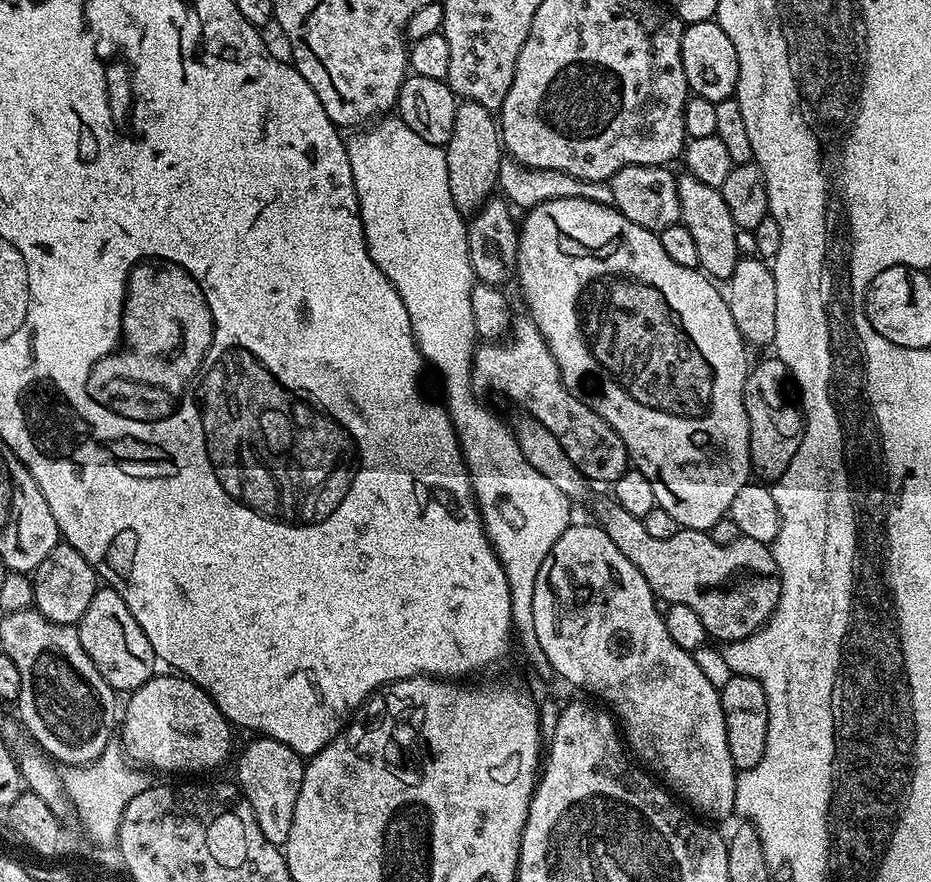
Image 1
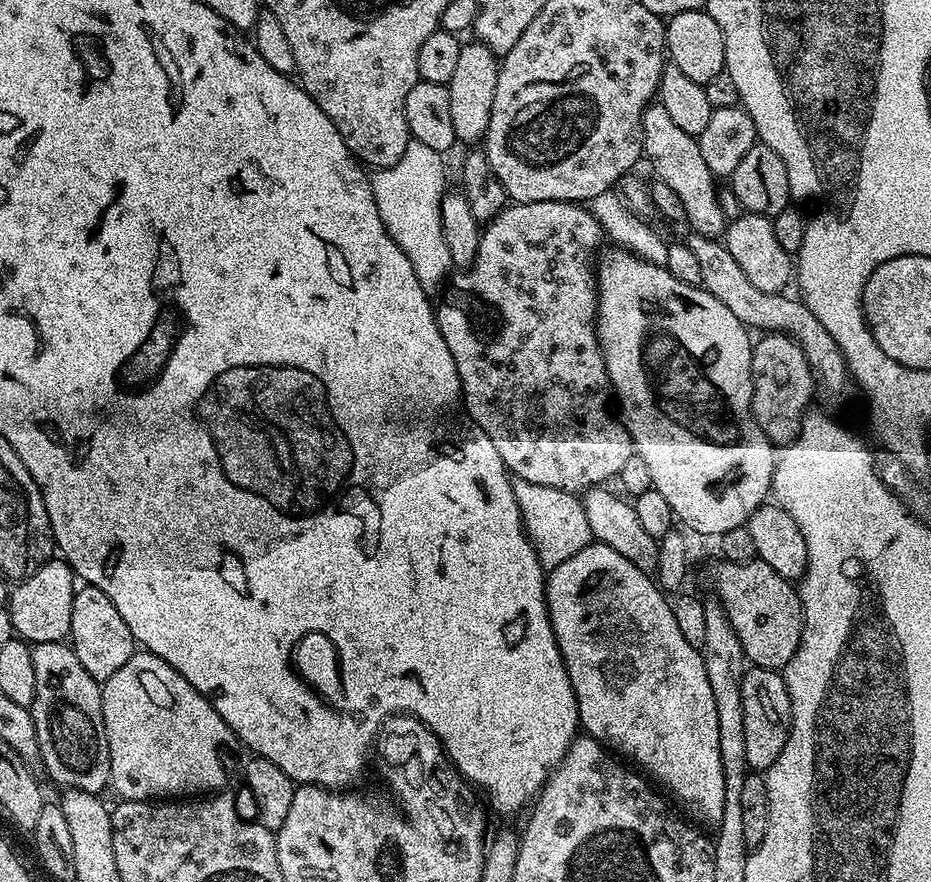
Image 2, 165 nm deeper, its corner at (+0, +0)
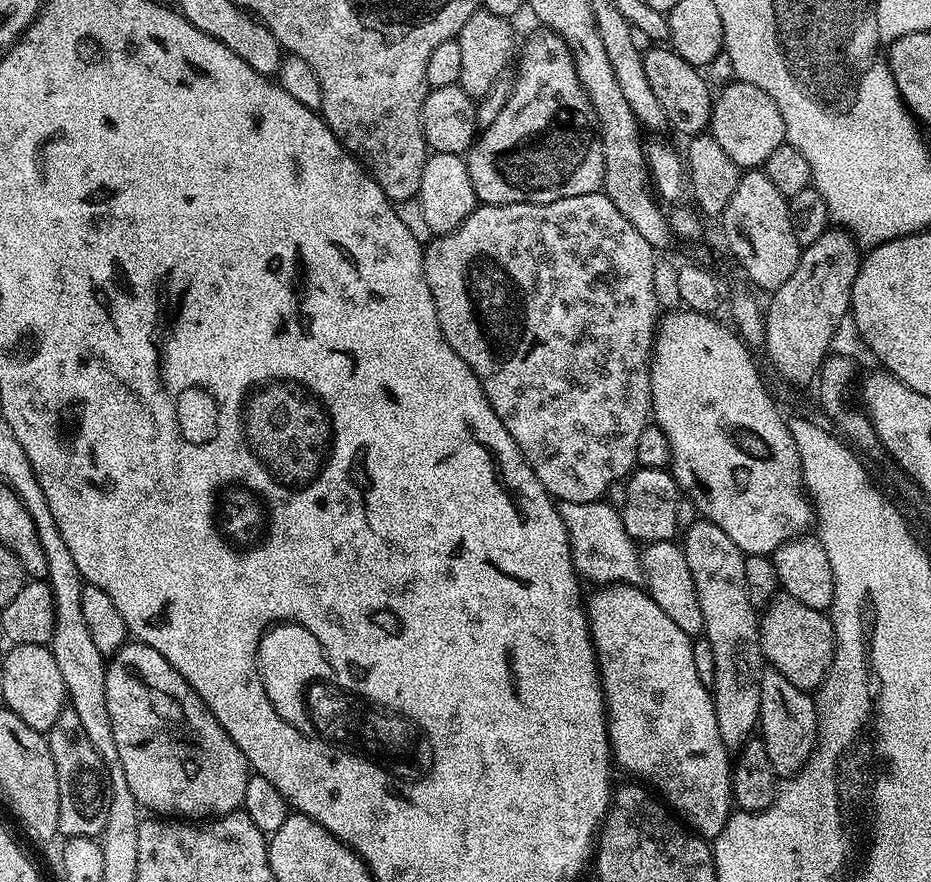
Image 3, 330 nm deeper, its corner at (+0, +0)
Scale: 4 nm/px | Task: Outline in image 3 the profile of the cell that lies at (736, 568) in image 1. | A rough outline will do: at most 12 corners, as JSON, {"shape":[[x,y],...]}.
{"shape":[[783,594],[760,616],[774,671],[806,693],[836,657],[831,619]]}

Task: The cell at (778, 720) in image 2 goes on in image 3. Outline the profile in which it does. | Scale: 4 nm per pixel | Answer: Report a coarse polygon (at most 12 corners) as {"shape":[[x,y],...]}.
{"shape":[[762,674],[758,736],[777,777],[808,765],[815,699]]}

